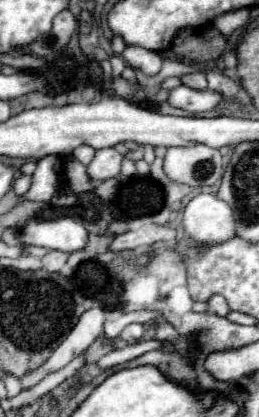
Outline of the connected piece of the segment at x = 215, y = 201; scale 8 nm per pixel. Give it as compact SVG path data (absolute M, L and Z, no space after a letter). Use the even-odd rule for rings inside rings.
M199 194L185 206L183 228L197 242L221 244L233 238L233 212L215 194Z

